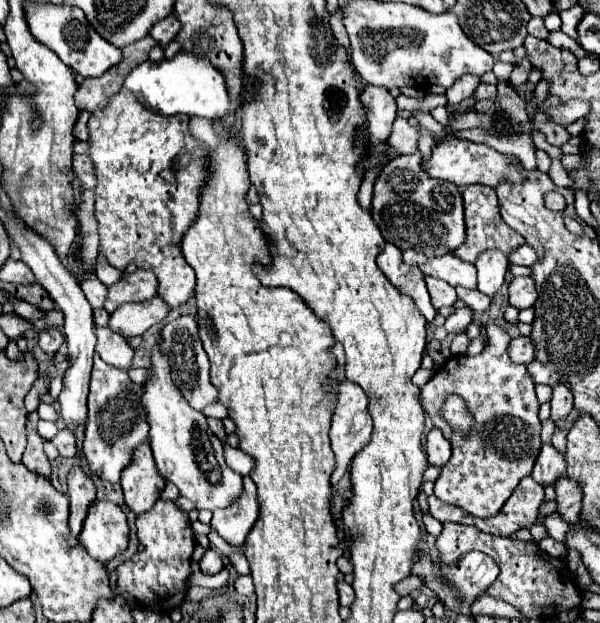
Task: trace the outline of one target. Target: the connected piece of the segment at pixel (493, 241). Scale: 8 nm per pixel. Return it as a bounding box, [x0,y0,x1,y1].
[454,184,524,262]

